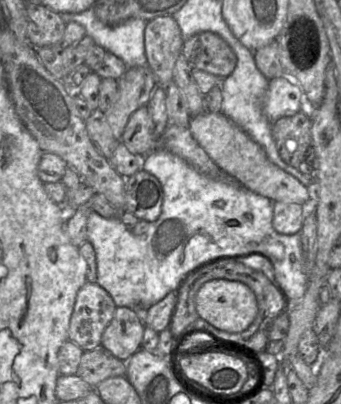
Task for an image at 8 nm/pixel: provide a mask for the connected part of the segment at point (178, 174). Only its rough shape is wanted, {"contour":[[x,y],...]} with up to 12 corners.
{"contour":[[161,148],[161,214],[134,236],[93,210],[96,282],[145,311],[219,255],[261,254],[289,304],[301,235],[274,201]]}

